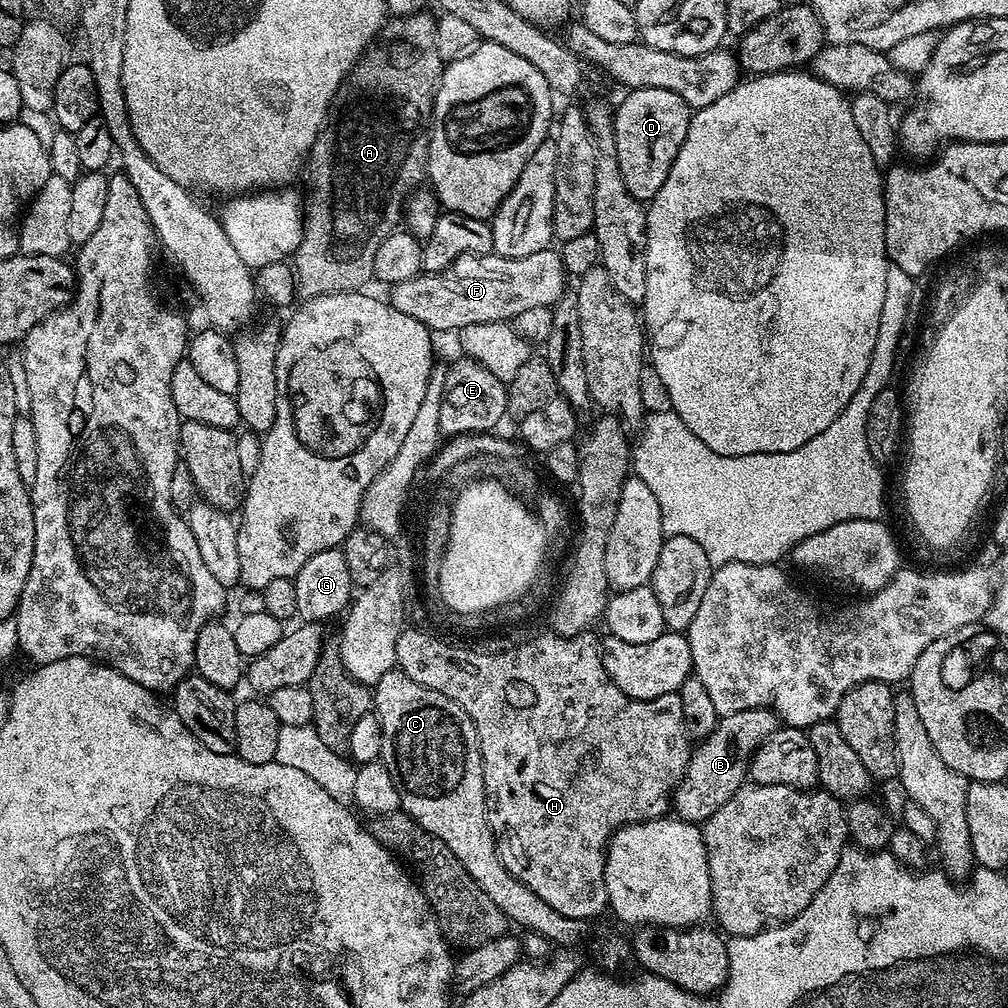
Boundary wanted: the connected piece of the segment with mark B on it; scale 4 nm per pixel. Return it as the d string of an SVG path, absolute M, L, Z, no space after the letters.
M751 708L721 715L716 722L716 729L704 740L691 749L688 768L676 787L670 801L676 808L675 815L692 824L703 825L710 819L714 810L719 810L724 803L730 802L734 794L748 780L748 763L752 756L781 727L782 721L770 708Z

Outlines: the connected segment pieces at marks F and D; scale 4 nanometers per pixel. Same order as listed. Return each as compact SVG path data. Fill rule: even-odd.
M551 247L538 250L538 254L526 254L526 258L506 258L489 254L486 256L459 256L446 270L441 272L421 272L414 278L406 278L406 282L391 285L390 302L394 310L402 310L402 314L410 314L410 318L418 318L433 333L452 332L474 326L478 322L511 322L525 310L535 310L538 306L551 308L559 296L566 291L566 273L562 266L559 251Z
M634 88L627 95L620 105L615 105L612 118L618 170L622 170L626 190L630 190L636 200L650 202L654 194L662 190L662 182L666 182L666 174L670 174L678 150L682 150L682 142L686 142L693 109L671 90Z

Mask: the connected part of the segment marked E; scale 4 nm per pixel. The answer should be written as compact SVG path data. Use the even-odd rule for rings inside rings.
M460 358L457 364L447 365L446 388L442 398L442 414L438 414L440 434L444 438L468 438L473 433L491 433L500 419L508 416L508 385L503 380L494 378L486 366L476 360Z

